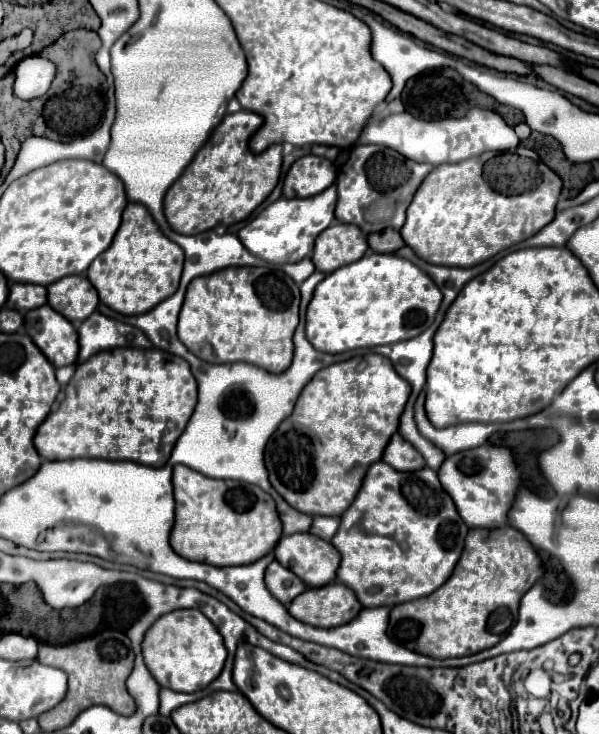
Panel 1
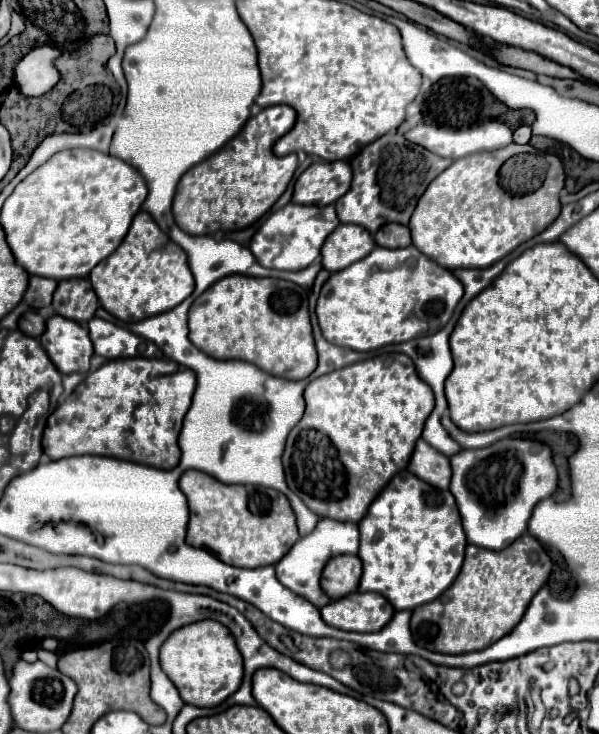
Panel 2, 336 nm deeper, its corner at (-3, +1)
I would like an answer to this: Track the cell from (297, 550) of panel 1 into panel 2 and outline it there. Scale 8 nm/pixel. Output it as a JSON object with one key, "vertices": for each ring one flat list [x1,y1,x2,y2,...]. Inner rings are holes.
{"vertices":[[335,556,323,570,321,588,331,600,343,598,357,590,361,572,359,556]]}

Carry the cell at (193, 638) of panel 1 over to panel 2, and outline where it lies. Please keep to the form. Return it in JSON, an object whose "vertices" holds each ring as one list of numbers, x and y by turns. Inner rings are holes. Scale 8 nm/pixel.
{"vertices":[[201,620,201,622,187,624,187,626,175,630,165,640,165,644,161,648,161,668,171,678,171,682,177,686,181,698,187,704,201,706,201,708,219,706,233,692,239,690,241,680,243,680,243,658,241,658,237,646,235,646,235,638,231,636,231,632,227,632,227,628,223,628,223,624,219,624,215,620]]}

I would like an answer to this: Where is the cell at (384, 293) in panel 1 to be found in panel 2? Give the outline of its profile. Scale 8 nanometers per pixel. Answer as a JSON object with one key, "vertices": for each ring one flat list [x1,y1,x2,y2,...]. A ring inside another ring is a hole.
{"vertices":[[377,246,369,256,331,274,317,300,317,318,323,336,331,344,369,352,385,344,439,332,453,316,461,296,463,284,457,276,417,248,389,250]]}

